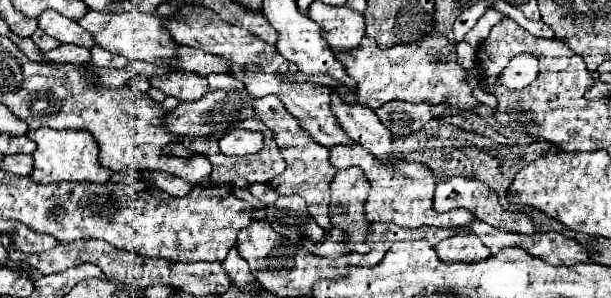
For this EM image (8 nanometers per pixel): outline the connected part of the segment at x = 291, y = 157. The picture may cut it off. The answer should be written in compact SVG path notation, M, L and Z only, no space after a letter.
M266 95L262 99L256 99L254 101L254 111L266 123L266 127L274 133L274 141L282 149L282 155L286 159L286 171L282 175L278 175L270 183L270 187L279 196L298 193L302 198L305 198L308 205L314 204L314 200L318 200L320 190L329 190L330 181L336 175L336 169L328 161L328 151L322 145L314 143L312 137L308 137L308 133L304 129L300 129L298 121L286 111L286 107L282 105L282 101L276 95Z

